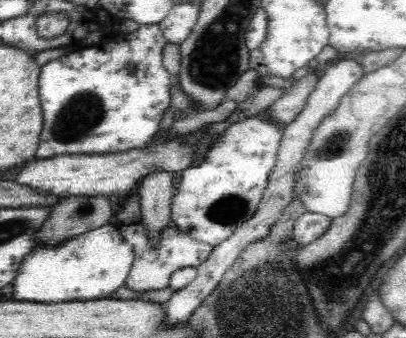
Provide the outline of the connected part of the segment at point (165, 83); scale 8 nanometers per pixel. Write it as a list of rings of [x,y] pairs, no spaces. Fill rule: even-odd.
[[[139,26],[139,30],[137,32],[131,32],[131,34],[123,34],[123,32],[115,32],[115,34],[107,34],[107,38],[103,38],[99,44],[95,44],[95,46],[89,46],[89,48],[85,48],[85,50],[73,50],[71,54],[67,54],[67,56],[61,56],[61,58],[57,58],[57,60],[53,60],[53,62],[49,62],[49,64],[45,64],[45,66],[41,66],[41,74],[39,74],[39,98],[41,98],[41,106],[43,106],[43,116],[45,116],[45,124],[43,124],[43,132],[41,132],[41,144],[39,144],[39,150],[37,150],[37,156],[35,158],[57,158],[57,156],[73,156],[73,154],[85,154],[85,156],[93,156],[93,154],[101,154],[101,156],[105,156],[105,154],[117,154],[117,152],[127,152],[127,150],[137,150],[137,148],[145,148],[145,146],[149,146],[149,144],[153,144],[153,140],[155,140],[155,136],[159,134],[159,126],[161,126],[161,120],[163,120],[163,114],[165,114],[165,110],[171,110],[171,80],[177,80],[177,78],[173,78],[165,68],[163,68],[163,48],[165,48],[165,44],[169,44],[167,42],[167,38],[165,38],[165,34],[163,34],[163,30],[161,30],[161,26]]]

